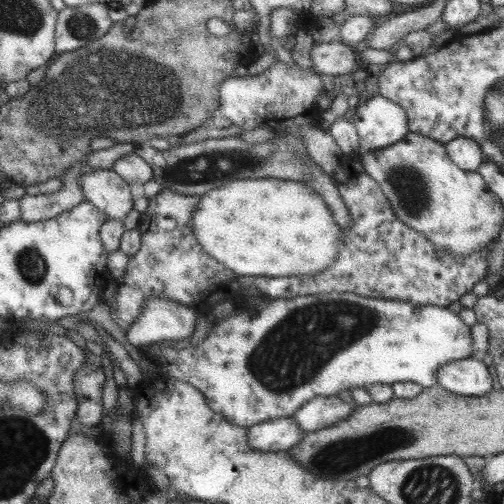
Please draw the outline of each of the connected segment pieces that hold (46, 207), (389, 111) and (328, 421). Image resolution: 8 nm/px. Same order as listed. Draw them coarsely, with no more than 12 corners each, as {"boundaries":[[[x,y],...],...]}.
{"boundaries":[[[73,175],[60,190],[25,194],[21,218],[33,223],[72,210],[85,200]],[[380,94],[358,105],[361,154],[411,131],[405,108]],[[318,396],[292,417],[309,433],[347,419],[358,406]]]}

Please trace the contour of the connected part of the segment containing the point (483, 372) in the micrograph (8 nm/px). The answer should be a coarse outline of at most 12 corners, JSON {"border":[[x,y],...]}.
{"border":[[466,357],[444,364],[437,384],[462,396],[494,389],[482,360]]}

